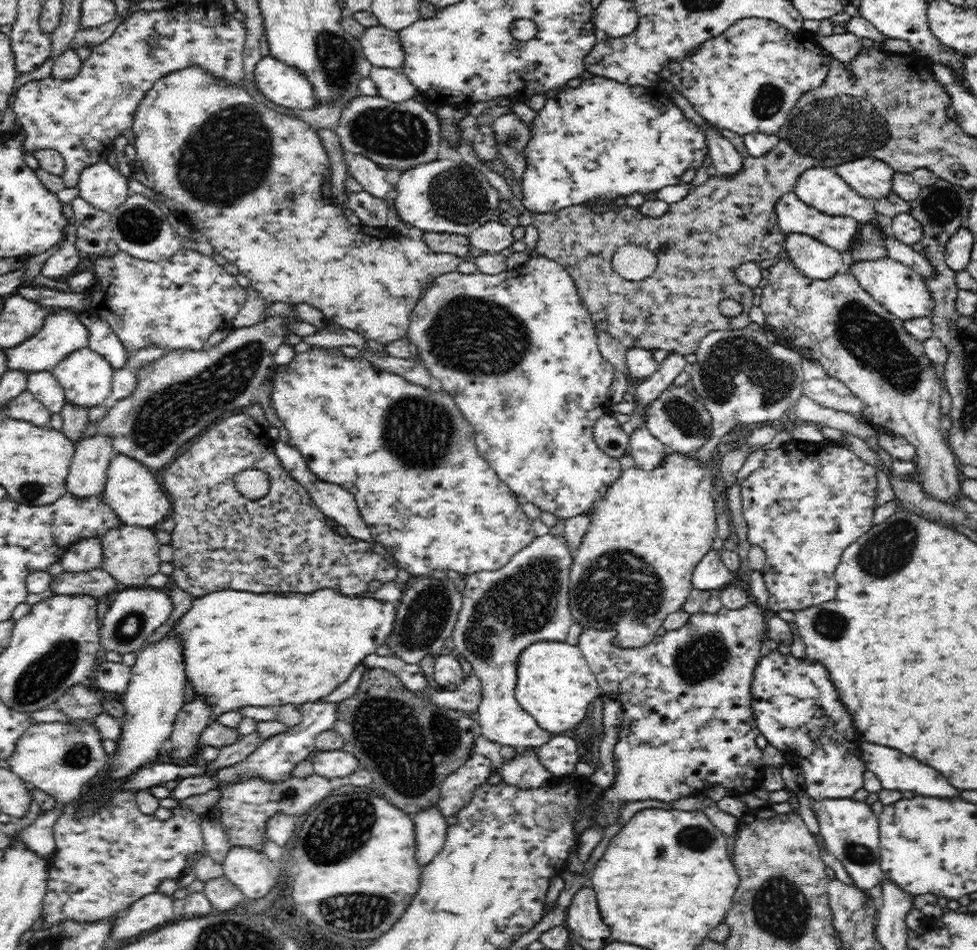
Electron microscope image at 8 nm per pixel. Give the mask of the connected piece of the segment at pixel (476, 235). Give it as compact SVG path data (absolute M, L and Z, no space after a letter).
M488 221L467 235L467 238L470 246L485 251L486 254L500 253L514 244L512 229L512 225L500 221Z

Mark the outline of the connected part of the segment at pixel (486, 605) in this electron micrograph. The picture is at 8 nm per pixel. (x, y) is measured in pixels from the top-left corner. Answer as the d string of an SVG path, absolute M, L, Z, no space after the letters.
M550 533L535 537L526 548L522 548L510 558L510 562L498 570L482 570L467 575L463 590L462 608L456 618L452 632L452 642L459 654L472 665L473 672L482 683L482 700L477 708L476 719L482 736L503 747L538 747L548 742L554 734L540 728L534 717L530 716L514 696L518 656L526 646L540 641L564 642L569 628L573 625L569 607L569 576L573 554L566 546L566 539Z

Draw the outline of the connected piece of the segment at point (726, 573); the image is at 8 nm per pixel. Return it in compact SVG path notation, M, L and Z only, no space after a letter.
M715 549L704 555L692 575L693 589L698 590L722 590L732 584L732 580L732 571L726 568Z

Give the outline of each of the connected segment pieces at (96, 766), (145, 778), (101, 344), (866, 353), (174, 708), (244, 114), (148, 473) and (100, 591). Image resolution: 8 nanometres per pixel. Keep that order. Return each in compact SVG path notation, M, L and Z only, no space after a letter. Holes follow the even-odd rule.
M75 721L64 722L44 722L33 723L20 738L14 742L14 754L6 758L9 768L14 774L17 774L22 780L34 784L34 788L40 788L56 796L57 809L67 802L78 798L82 792L82 786L90 782L92 778L98 778L100 774L106 772L106 752L102 747L102 735L98 733L94 724L77 724Z
M156 763L151 767L143 767L126 781L120 788L126 788L138 792L158 786L158 784L169 780L178 780L193 777L205 773L205 767L198 767L195 764L175 765L174 763Z
M80 314L80 321L88 329L87 346L102 355L115 369L126 367L130 352L118 340L110 325L98 318L86 317L86 314Z
M780 259L768 269L770 275L762 285L761 304L765 324L777 337L778 343L790 350L798 351L809 362L818 364L826 373L842 381L865 404L862 412L873 421L881 432L903 436L915 447L915 479L922 486L922 492L946 504L957 504L960 493L960 466L957 457L949 447L945 432L941 428L940 396L942 384L926 357L920 339L910 335L903 320L874 300L848 272L834 274L827 279L813 279L804 276L794 263Z
M169 635L161 641L148 643L136 655L136 662L131 666L129 685L122 695L126 718L121 724L122 734L116 742L118 756L112 762L108 780L118 780L130 774L136 766L146 764L158 756L164 741L169 741L177 714L185 704L187 676L182 662L182 641Z
M193 66L188 69L177 70L154 82L154 86L147 90L146 96L139 103L132 130L135 135L133 146L136 151L135 162L132 166L132 177L144 184L146 188L150 188L149 192L153 193L159 201L162 200L166 203L169 209L191 230L202 232L210 245L214 247L214 253L224 256L227 262L237 266L240 273L248 278L250 286L258 291L262 300L270 304L276 301L291 304L308 302L310 306L324 313L325 320L328 323L335 323L356 331L356 333L366 337L367 340L376 340L383 345L390 344L394 340L400 340L407 336L414 307L421 300L425 288L434 278L441 274L456 271L458 265L465 262L465 257L434 253L423 240L408 239L408 237L391 232L387 228L369 227L364 224L352 226L344 216L340 216L340 208L336 210L330 206L332 196L329 155L317 130L301 119L284 117L267 105L262 105L242 85L230 85L226 84L226 81L212 80L210 73L205 68ZM264 222L268 226L276 224L276 226L288 226L288 228L260 228L260 226L266 226Z
M116 454L111 460L102 497L114 511L114 515L122 520L122 525L154 529L157 528L158 522L171 515L169 497L156 482L154 472L128 455Z
M102 568L92 569L85 573L64 571L61 574L51 576L51 578L50 591L54 595L82 595L98 598L112 594L116 589L123 589L118 581Z

